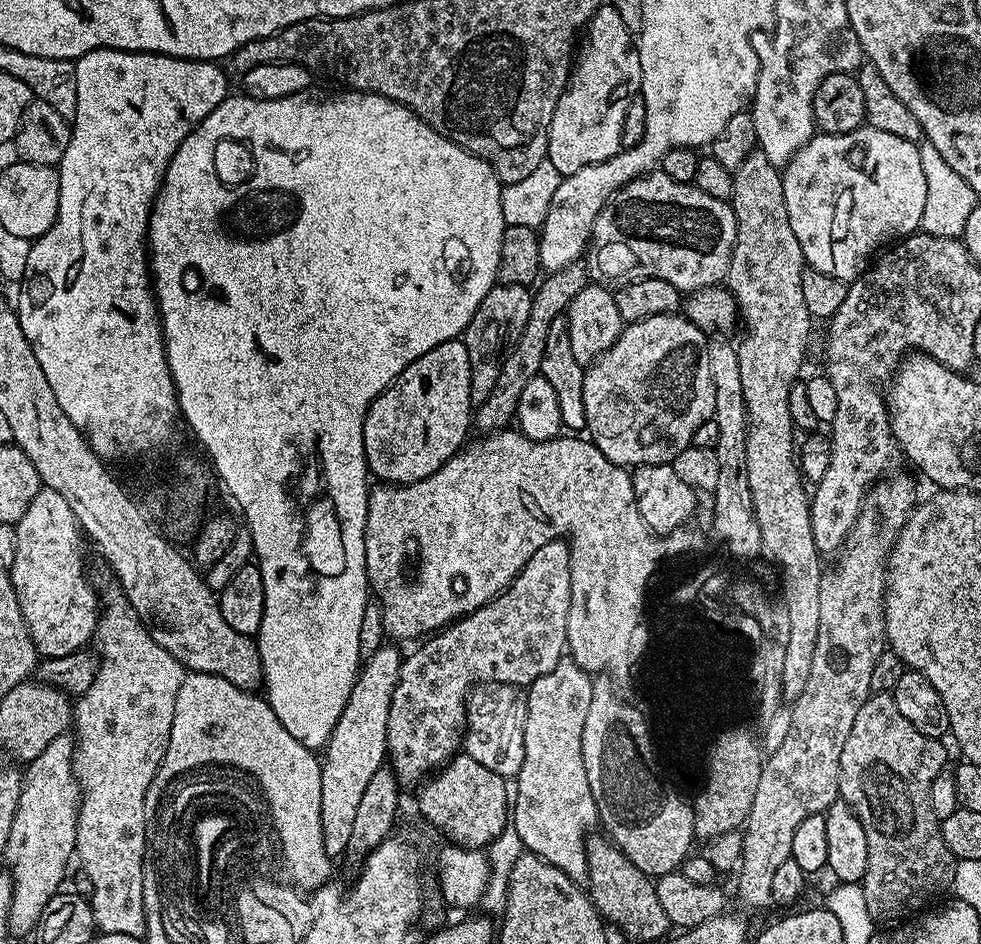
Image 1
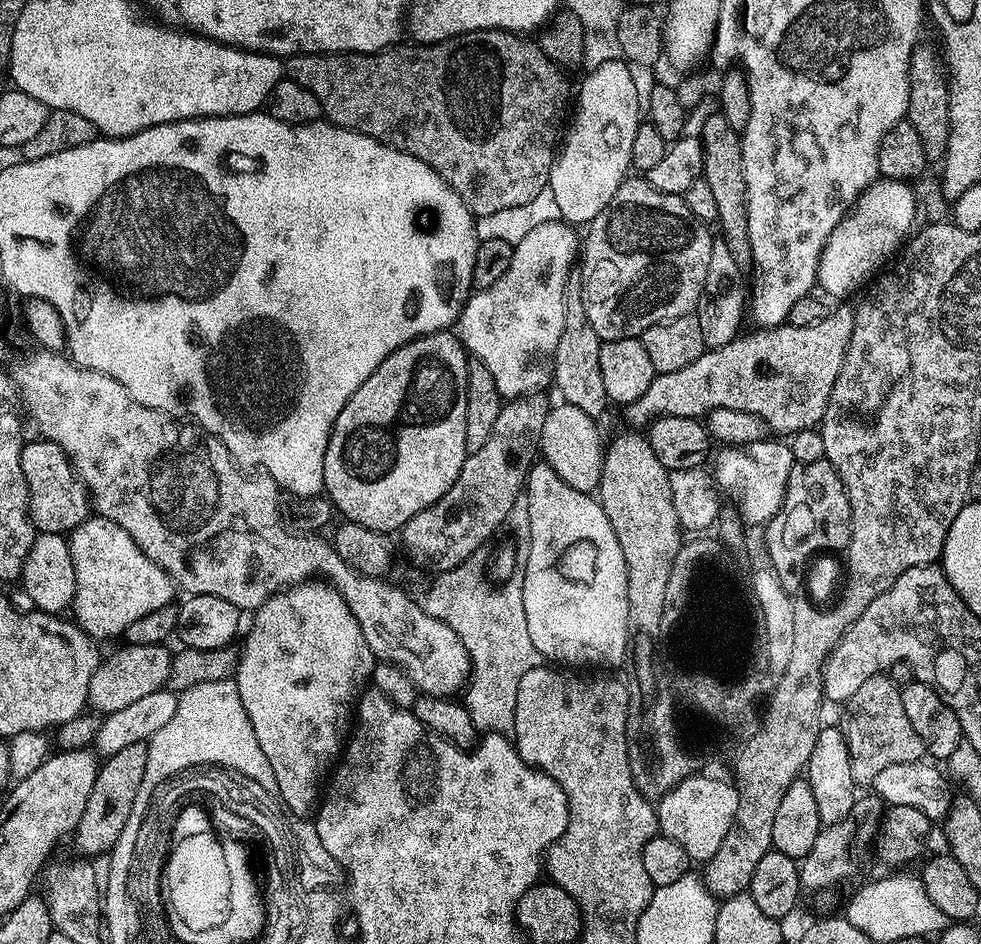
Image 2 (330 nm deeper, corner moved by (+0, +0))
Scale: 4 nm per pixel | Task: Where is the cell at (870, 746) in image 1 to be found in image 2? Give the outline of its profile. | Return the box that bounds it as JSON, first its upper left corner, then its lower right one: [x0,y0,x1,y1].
[842,674,925,786]

